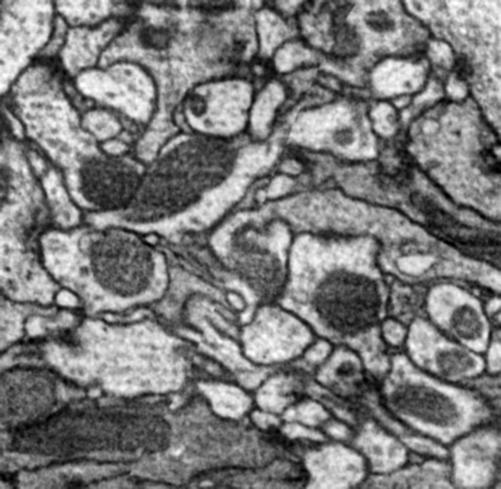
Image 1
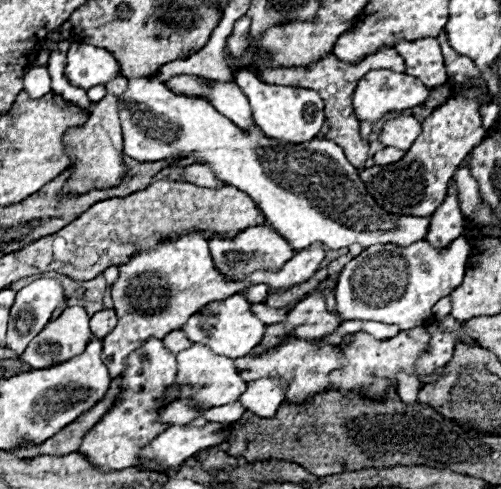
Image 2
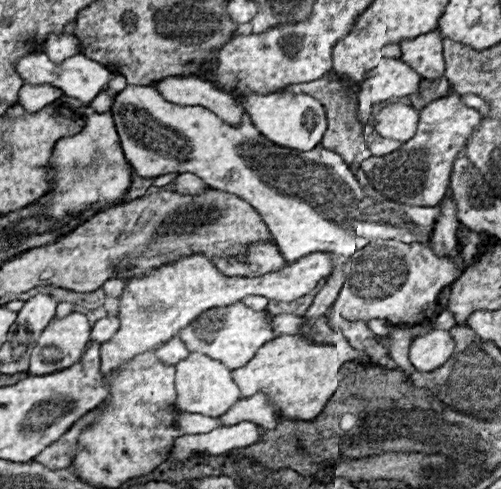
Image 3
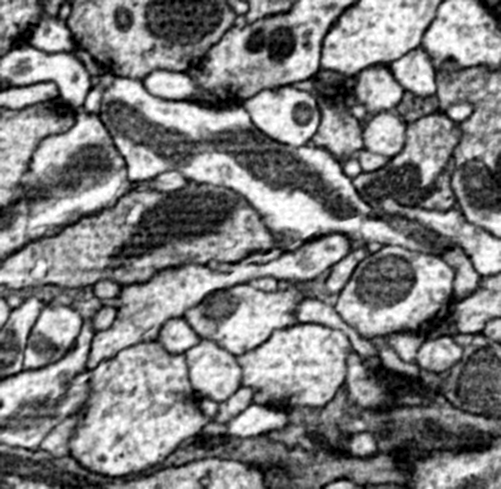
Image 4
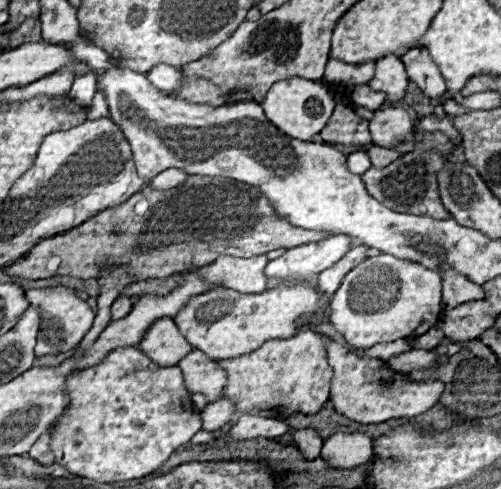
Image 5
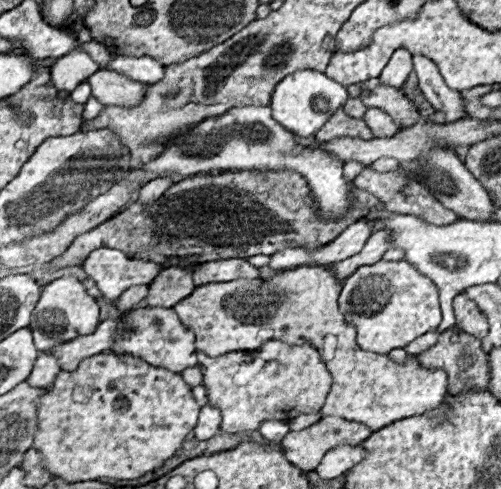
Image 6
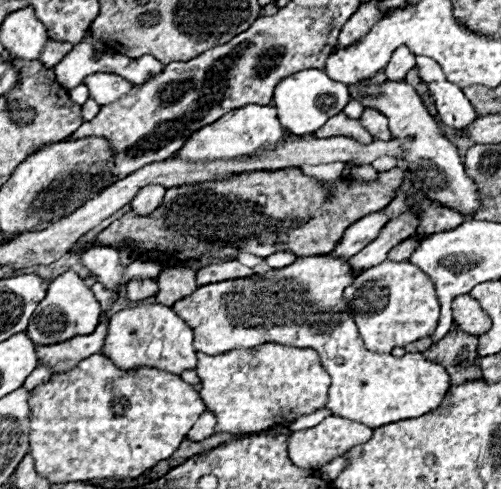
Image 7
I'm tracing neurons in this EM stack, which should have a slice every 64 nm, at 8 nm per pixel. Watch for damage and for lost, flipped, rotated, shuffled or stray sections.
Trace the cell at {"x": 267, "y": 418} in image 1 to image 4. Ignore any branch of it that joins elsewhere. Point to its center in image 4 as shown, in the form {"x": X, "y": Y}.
{"x": 209, "y": 409}

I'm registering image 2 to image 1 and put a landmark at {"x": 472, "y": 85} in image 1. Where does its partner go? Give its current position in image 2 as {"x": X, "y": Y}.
{"x": 24, "y": 76}

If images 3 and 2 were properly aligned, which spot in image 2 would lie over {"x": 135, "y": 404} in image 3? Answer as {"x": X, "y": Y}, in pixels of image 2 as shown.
{"x": 135, "y": 395}

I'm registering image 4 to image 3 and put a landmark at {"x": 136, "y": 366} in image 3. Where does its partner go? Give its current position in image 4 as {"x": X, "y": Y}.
{"x": 145, "y": 352}

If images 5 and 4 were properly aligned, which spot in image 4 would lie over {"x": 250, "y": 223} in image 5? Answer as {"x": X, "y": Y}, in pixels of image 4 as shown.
{"x": 241, "y": 228}

